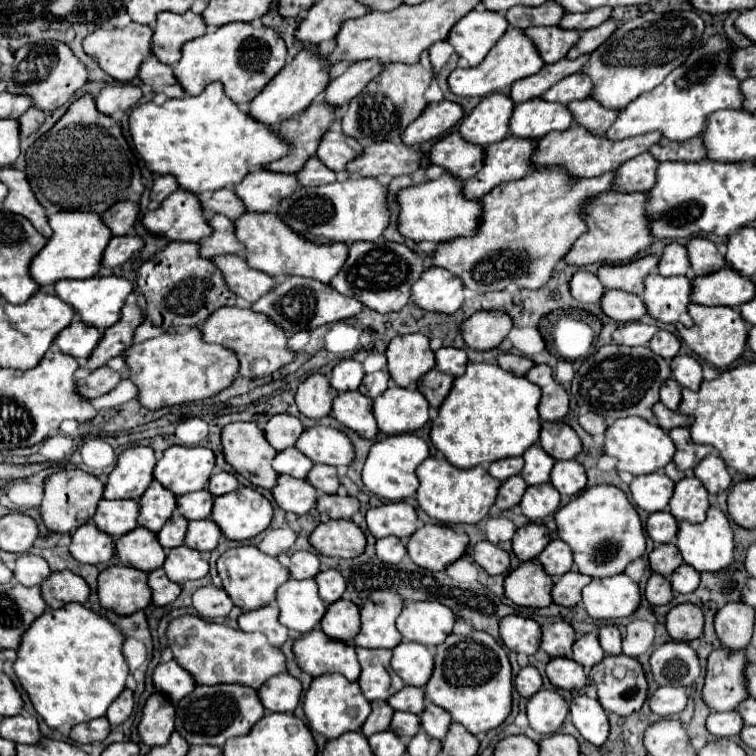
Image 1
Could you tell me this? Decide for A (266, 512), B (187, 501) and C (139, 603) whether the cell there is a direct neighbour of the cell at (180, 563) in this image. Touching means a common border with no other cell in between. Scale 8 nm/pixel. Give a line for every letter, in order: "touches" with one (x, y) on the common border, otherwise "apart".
A: apart
B: apart
C: apart

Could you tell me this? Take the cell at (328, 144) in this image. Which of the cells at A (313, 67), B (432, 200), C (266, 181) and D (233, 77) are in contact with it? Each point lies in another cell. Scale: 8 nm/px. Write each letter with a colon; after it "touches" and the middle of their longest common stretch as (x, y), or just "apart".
A: apart
B: apart
C: apart
D: apart

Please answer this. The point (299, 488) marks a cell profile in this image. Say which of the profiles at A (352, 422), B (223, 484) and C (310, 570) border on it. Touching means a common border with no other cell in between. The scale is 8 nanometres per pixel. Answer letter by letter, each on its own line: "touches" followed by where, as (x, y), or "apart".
A: apart
B: apart
C: apart

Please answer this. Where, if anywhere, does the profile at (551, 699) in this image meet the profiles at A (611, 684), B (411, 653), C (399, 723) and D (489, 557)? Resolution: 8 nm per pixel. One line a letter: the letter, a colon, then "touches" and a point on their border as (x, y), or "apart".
A: apart
B: apart
C: apart
D: apart

